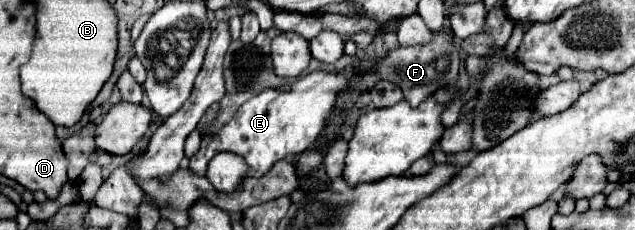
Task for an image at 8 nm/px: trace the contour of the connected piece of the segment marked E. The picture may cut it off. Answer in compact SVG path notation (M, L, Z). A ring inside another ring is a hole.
M345 68L343 72L337 74L317 70L307 76L301 76L289 86L265 90L253 96L237 110L237 114L221 130L217 130L215 134L213 132L203 134L201 148L189 158L189 170L195 172L197 176L205 176L207 164L215 154L233 152L245 160L247 176L261 178L271 170L275 162L295 156L317 142L325 126L325 120L335 106L337 94L345 90L345 84L351 80L355 72L357 68Z

